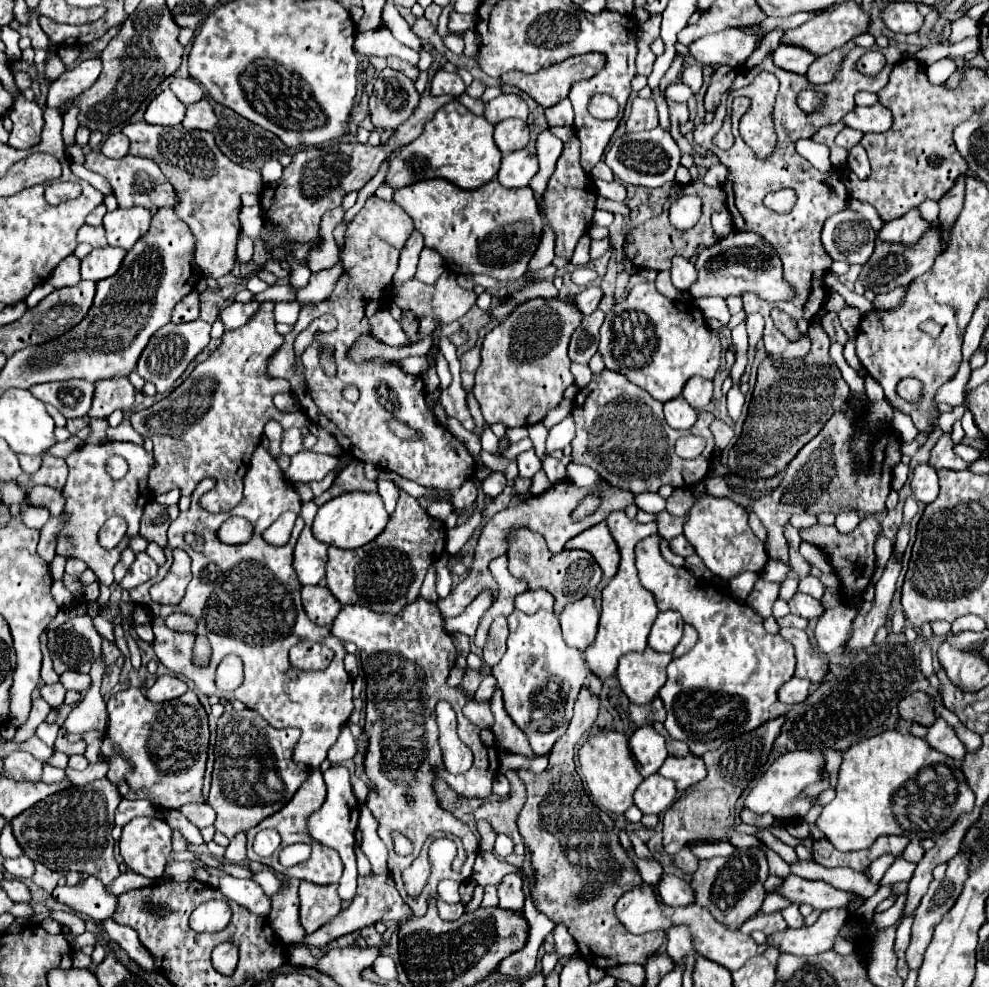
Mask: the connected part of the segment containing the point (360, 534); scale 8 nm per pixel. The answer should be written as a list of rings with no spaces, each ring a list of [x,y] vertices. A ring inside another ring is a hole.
[[[350,493],[340,495],[338,499],[332,499],[330,503],[324,503],[314,519],[312,533],[318,541],[326,545],[334,545],[340,549],[358,549],[372,539],[378,537],[378,533],[384,531],[388,523],[388,513],[384,509],[382,497],[378,493]]]

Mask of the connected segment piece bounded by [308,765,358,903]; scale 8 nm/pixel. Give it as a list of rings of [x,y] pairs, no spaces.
[[[332,765],[328,771],[324,771],[324,781],[328,787],[328,795],[326,795],[326,801],[320,807],[320,811],[310,815],[308,831],[310,831],[312,839],[316,839],[318,843],[332,847],[340,853],[342,863],[344,863],[344,875],[338,883],[338,895],[344,903],[348,903],[356,895],[356,879],[358,879],[356,855],[354,855],[354,831],[358,827],[358,801],[354,799],[352,785],[350,785],[350,773],[344,765]]]

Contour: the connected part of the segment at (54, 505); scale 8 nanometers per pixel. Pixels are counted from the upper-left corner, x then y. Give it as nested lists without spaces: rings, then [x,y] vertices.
[[[36,485],[28,491],[28,501],[32,505],[44,505],[50,509],[52,517],[60,515],[64,511],[64,499],[62,499],[62,491],[48,487],[48,485]]]

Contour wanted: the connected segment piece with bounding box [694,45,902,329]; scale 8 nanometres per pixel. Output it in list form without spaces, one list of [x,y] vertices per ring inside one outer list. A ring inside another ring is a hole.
[[[888,45],[886,49],[880,49],[880,53],[886,57],[886,67],[876,77],[866,77],[866,75],[860,75],[856,71],[856,61],[862,55],[860,49],[852,49],[850,53],[846,53],[846,61],[842,61],[842,67],[840,67],[838,75],[834,75],[834,79],[828,85],[818,87],[820,91],[826,93],[826,105],[822,107],[820,113],[814,113],[814,115],[806,115],[796,105],[798,93],[802,89],[810,87],[810,83],[808,83],[808,79],[804,75],[794,75],[790,71],[778,69],[772,63],[772,55],[766,55],[766,59],[758,67],[752,67],[752,69],[744,69],[742,67],[740,69],[740,77],[734,79],[734,87],[752,83],[752,79],[760,71],[764,71],[764,69],[772,71],[780,79],[780,91],[778,91],[776,105],[774,105],[774,113],[772,113],[774,129],[776,129],[776,135],[778,135],[778,147],[776,147],[774,155],[770,159],[766,159],[766,161],[758,161],[754,157],[754,151],[744,143],[744,139],[738,133],[740,117],[748,111],[750,99],[734,99],[734,103],[732,103],[732,133],[734,133],[736,141],[734,141],[734,145],[728,151],[722,151],[718,147],[712,147],[712,121],[710,121],[710,125],[708,123],[702,123],[702,125],[698,125],[694,129],[694,141],[698,145],[714,151],[720,157],[722,165],[726,165],[726,169],[728,169],[728,177],[722,183],[722,189],[728,195],[732,191],[732,197],[728,201],[728,211],[732,215],[734,227],[740,229],[740,231],[754,231],[754,233],[762,235],[768,243],[772,243],[774,249],[778,251],[778,257],[782,259],[782,265],[784,265],[788,283],[796,287],[796,293],[798,295],[796,295],[794,301],[766,303],[766,301],[762,301],[753,293],[747,292],[742,295],[744,311],[746,313],[754,313],[754,311],[760,313],[766,323],[772,323],[770,309],[772,307],[780,307],[792,319],[798,321],[798,329],[808,329],[810,327],[810,321],[822,309],[822,303],[824,303],[826,293],[828,293],[828,289],[824,287],[824,275],[830,271],[832,259],[828,255],[824,255],[824,249],[822,249],[822,243],[820,243],[820,229],[822,229],[822,223],[830,215],[846,209],[846,201],[840,201],[840,197],[836,195],[836,191],[830,187],[832,171],[820,173],[818,169],[814,169],[806,159],[802,159],[796,153],[796,141],[814,135],[814,131],[818,131],[818,123],[830,123],[830,125],[838,123],[846,113],[850,113],[856,107],[854,95],[858,91],[878,93],[888,83],[888,75],[892,71],[894,63],[902,61],[902,51],[898,47],[894,47],[894,45]],[[784,187],[790,187],[790,189],[794,189],[798,193],[798,199],[796,199],[796,205],[792,207],[792,211],[786,213],[786,215],[780,215],[780,213],[774,213],[774,211],[766,209],[764,207],[764,195],[768,195],[770,191],[784,189]]]

